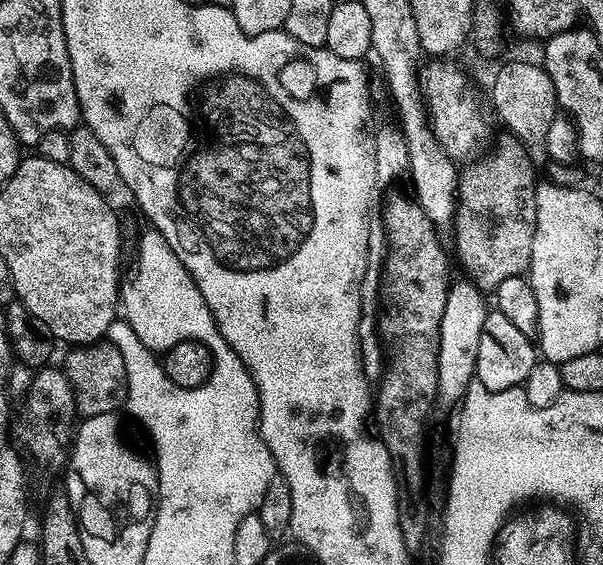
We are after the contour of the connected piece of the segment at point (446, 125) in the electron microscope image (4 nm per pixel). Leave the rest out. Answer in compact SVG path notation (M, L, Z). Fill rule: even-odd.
M431 61L422 68L419 86L427 104L427 113L437 141L452 157L460 157L473 150L483 135L483 115L479 112L479 103L467 84L467 79L454 67L451 61ZM428 66L428 67L427 67Z

